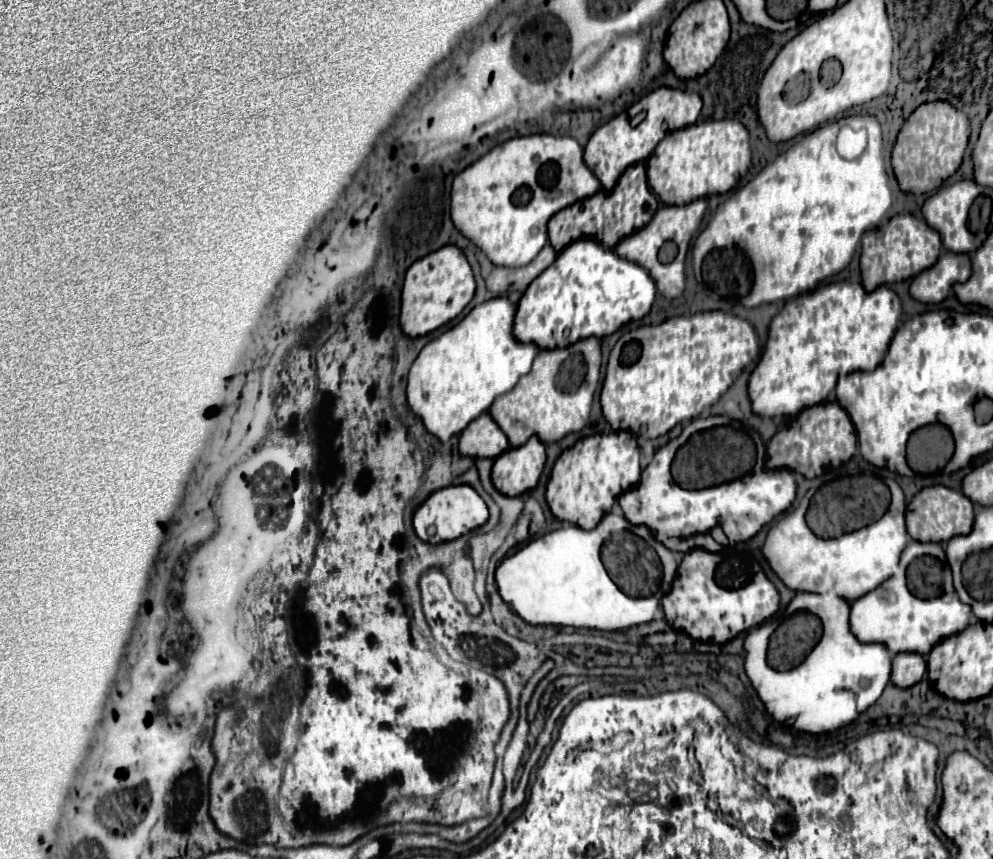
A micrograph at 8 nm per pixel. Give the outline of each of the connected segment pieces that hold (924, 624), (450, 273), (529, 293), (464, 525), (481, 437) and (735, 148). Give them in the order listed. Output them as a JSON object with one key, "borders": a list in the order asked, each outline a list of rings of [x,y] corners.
{"borders":[[[[906,571],[886,579],[880,587],[854,601],[850,607],[850,627],[856,639],[862,643],[884,643],[892,655],[900,651],[928,655],[940,639],[964,631],[968,619],[970,607],[958,599],[954,589],[944,589],[942,595],[930,601],[914,597],[906,587]]],[[[444,245],[438,251],[418,259],[406,271],[402,289],[402,315],[400,325],[408,337],[426,335],[452,319],[456,319],[476,293],[476,281],[472,267],[464,253],[456,245]]],[[[580,239],[576,243],[570,243],[564,251],[560,251],[556,261],[528,285],[516,307],[514,337],[522,343],[536,343],[540,349],[568,347],[592,335],[606,337],[612,335],[620,325],[642,319],[650,311],[654,295],[654,281],[640,265],[630,263],[628,259],[620,259],[612,249],[602,247],[594,239]]],[[[452,485],[434,491],[414,513],[414,529],[426,543],[442,543],[456,539],[474,527],[480,527],[488,519],[488,507],[482,497],[470,485]]],[[[490,413],[476,417],[460,435],[460,453],[462,455],[496,459],[508,447],[510,447],[508,437],[504,435],[504,431],[500,431],[500,427],[490,417]]],[[[702,121],[666,135],[648,159],[648,183],[666,205],[684,205],[714,193],[728,193],[750,167],[748,131],[740,121]]]]}

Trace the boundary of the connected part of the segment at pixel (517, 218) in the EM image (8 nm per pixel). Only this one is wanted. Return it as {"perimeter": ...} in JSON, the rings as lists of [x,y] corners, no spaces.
{"perimeter":[[[546,133],[514,137],[454,177],[450,215],[454,227],[478,245],[494,265],[524,267],[548,243],[548,219],[598,189],[600,181],[584,163],[576,139]]]}

